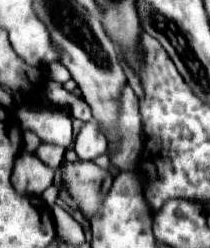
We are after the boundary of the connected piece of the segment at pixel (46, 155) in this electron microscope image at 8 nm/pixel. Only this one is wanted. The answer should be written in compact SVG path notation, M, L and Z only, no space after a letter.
M41 142L35 153L41 162L49 164L51 168L59 168L59 164L63 160L63 154L65 154L65 148L63 146L57 146L57 144Z

